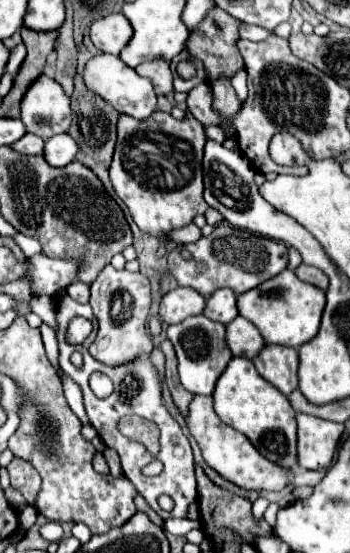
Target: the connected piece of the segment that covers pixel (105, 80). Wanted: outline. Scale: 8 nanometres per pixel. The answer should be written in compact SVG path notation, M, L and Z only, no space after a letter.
M103 53L103 55L93 57L85 65L85 83L93 93L103 95L103 99L107 99L119 113L127 113L135 119L147 119L155 111L157 97L155 97L155 91L151 87L151 81L137 75L137 71L127 67L117 55Z

